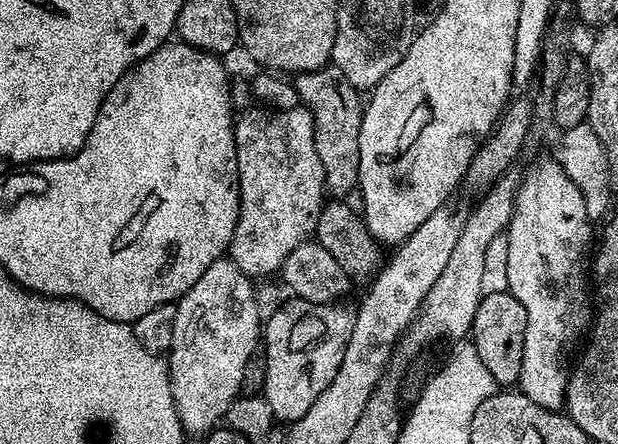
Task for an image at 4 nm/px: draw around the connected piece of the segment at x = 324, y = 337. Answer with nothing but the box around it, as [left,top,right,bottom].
[263,298,353,422]

